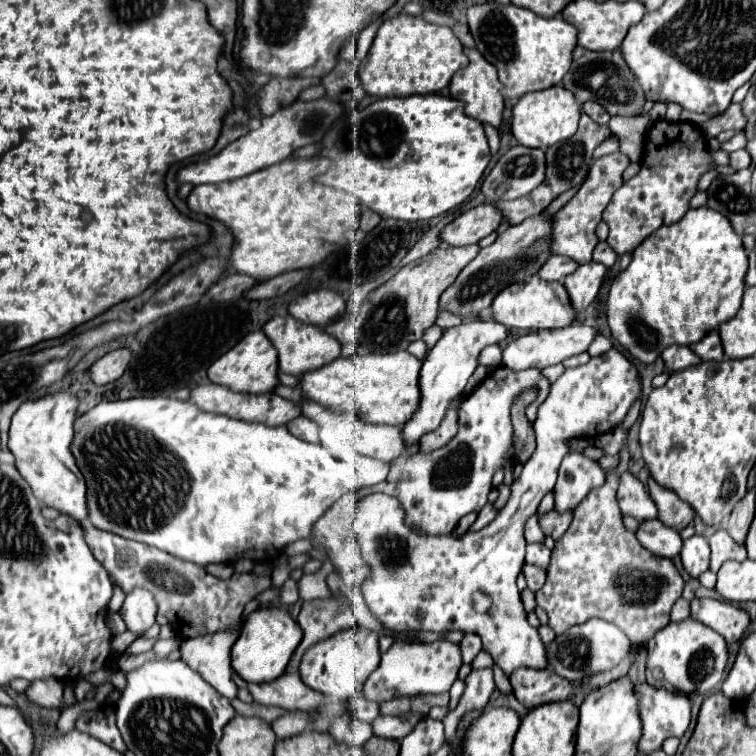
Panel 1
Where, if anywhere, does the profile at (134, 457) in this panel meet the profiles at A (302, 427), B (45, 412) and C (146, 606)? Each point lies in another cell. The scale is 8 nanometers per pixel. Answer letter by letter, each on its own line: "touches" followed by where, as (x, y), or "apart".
A: touches (300, 437)
B: touches (79, 469)
C: apart

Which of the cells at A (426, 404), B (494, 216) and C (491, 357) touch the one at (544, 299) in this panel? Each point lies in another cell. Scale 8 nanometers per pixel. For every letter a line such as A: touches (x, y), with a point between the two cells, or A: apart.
A: touches (500, 323)
B: apart
C: apart

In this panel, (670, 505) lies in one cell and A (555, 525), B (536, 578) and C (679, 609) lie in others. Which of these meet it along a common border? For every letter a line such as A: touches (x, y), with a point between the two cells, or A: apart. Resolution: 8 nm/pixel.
A: apart
B: apart
C: apart

